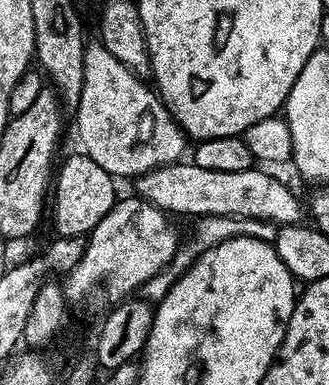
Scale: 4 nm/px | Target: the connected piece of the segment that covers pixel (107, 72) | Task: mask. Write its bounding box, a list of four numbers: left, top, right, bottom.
[75,37,189,179]

